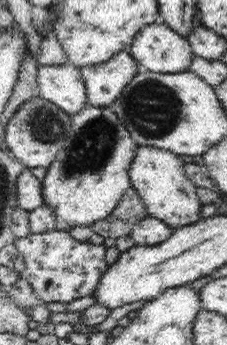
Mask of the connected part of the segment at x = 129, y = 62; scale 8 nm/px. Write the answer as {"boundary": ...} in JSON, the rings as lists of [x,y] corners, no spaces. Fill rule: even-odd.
{"boundary":[[[128,50],[120,51],[105,63],[80,68],[86,89],[86,104],[106,108],[141,69]]]}

